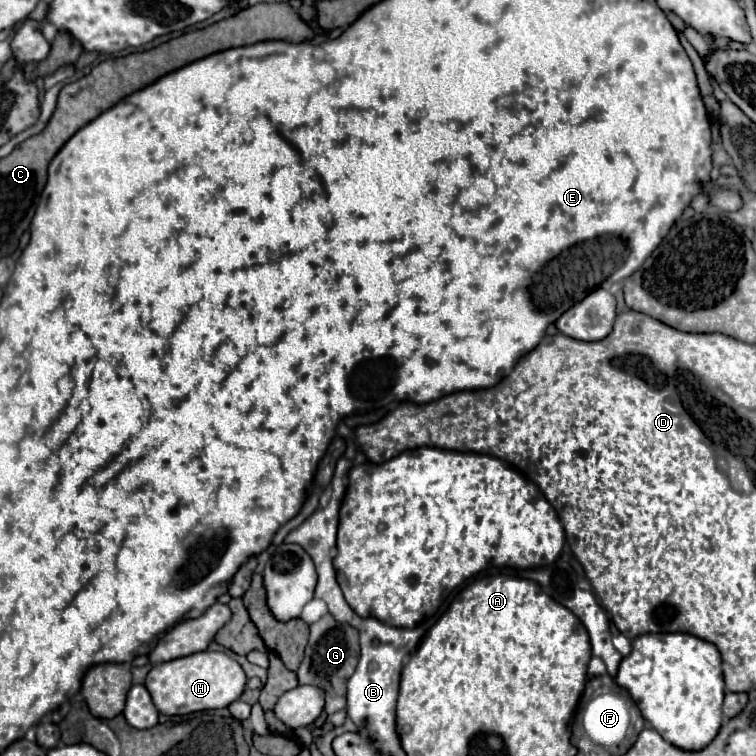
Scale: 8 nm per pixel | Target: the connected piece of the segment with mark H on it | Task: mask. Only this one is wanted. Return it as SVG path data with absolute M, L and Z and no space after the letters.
M196 652L184 658L156 664L146 676L146 688L154 700L158 712L166 716L192 714L200 710L226 708L236 702L246 688L246 674L242 666L224 652Z

